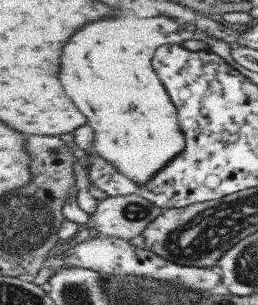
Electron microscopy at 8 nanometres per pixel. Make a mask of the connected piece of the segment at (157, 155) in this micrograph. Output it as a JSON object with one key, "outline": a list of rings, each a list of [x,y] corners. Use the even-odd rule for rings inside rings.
{"outline":[[[107,16],[81,28],[63,50],[63,72],[59,78],[63,80],[67,96],[73,98],[77,108],[89,118],[89,124],[95,129],[94,151],[140,185],[154,179],[186,147],[178,108],[151,62],[164,44],[182,43],[192,38],[195,38],[193,31],[185,30],[178,20],[168,16],[154,17],[151,22],[145,22],[139,16]]]}

